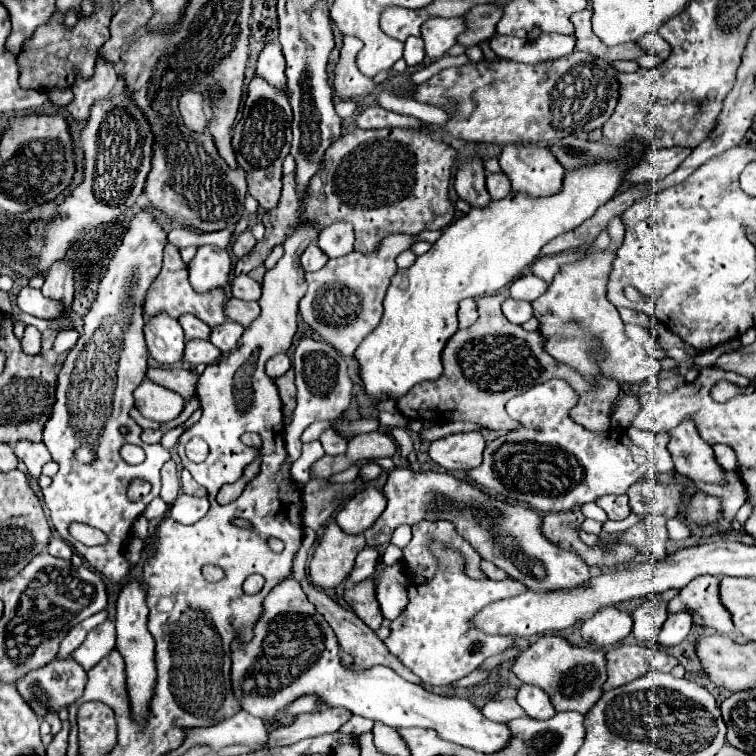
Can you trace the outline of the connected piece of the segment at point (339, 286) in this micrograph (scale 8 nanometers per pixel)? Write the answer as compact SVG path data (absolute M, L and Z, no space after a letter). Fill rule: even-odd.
M425 230L417 236L406 234L392 234L380 240L380 248L376 252L350 252L342 258L328 260L324 268L310 272L308 278L308 292L300 300L300 314L308 326L312 326L324 340L328 340L336 350L344 356L352 356L358 344L368 336L382 318L382 300L390 286L392 276L396 274L394 258L412 248L418 241L431 244L440 238L442 231Z

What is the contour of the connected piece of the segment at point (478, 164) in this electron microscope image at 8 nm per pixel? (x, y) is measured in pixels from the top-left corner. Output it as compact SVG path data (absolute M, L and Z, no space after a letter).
M472 156L458 166L458 172L454 176L454 190L460 198L468 200L470 206L484 206L490 202L484 178L486 174L482 168L482 158Z

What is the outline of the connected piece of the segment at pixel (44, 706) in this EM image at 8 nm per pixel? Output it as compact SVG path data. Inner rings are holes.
M72 658L52 660L46 666L28 672L24 678L20 678L16 682L18 692L26 698L26 702L32 706L32 710L38 714L38 718L42 718L48 712L58 712L60 708L70 706L72 702L76 702L82 696L84 684L86 684L86 672Z

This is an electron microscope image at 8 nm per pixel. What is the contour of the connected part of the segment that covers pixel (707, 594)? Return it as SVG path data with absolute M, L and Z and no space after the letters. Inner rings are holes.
M698 576L676 598L668 602L668 612L688 610L700 616L698 626L712 628L720 634L734 634L730 612L720 604L720 576Z

